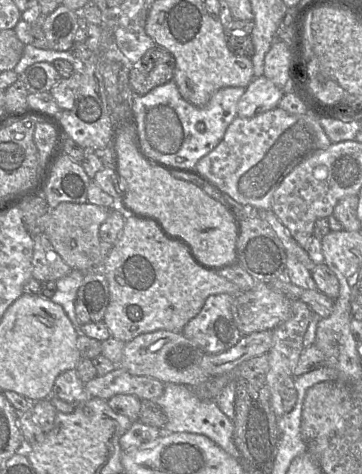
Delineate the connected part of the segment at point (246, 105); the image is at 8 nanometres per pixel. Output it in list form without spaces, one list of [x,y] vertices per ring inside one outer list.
[[[264,75],[254,78],[237,103],[237,116],[251,118],[278,107],[284,91]]]

